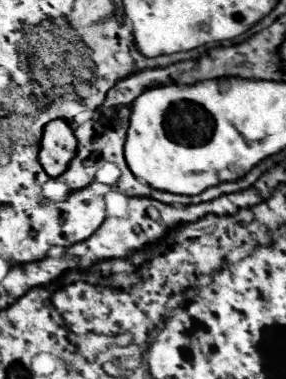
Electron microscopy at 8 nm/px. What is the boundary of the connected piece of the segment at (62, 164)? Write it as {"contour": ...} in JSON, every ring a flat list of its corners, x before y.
{"contour":[[63,119,49,121,43,129,39,151,39,163,43,171,53,179,59,177,69,167,69,161,75,157,75,149,77,141,69,123]]}

